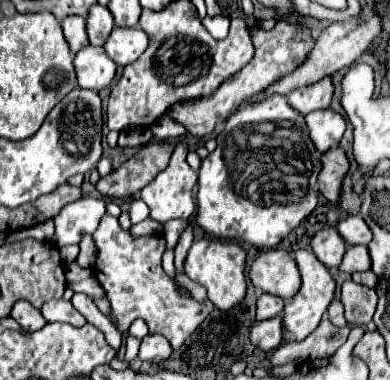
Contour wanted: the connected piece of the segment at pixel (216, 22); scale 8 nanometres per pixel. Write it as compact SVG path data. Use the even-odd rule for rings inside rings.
M206 17L202 23L214 39L226 39L228 25L230 25L228 17Z

